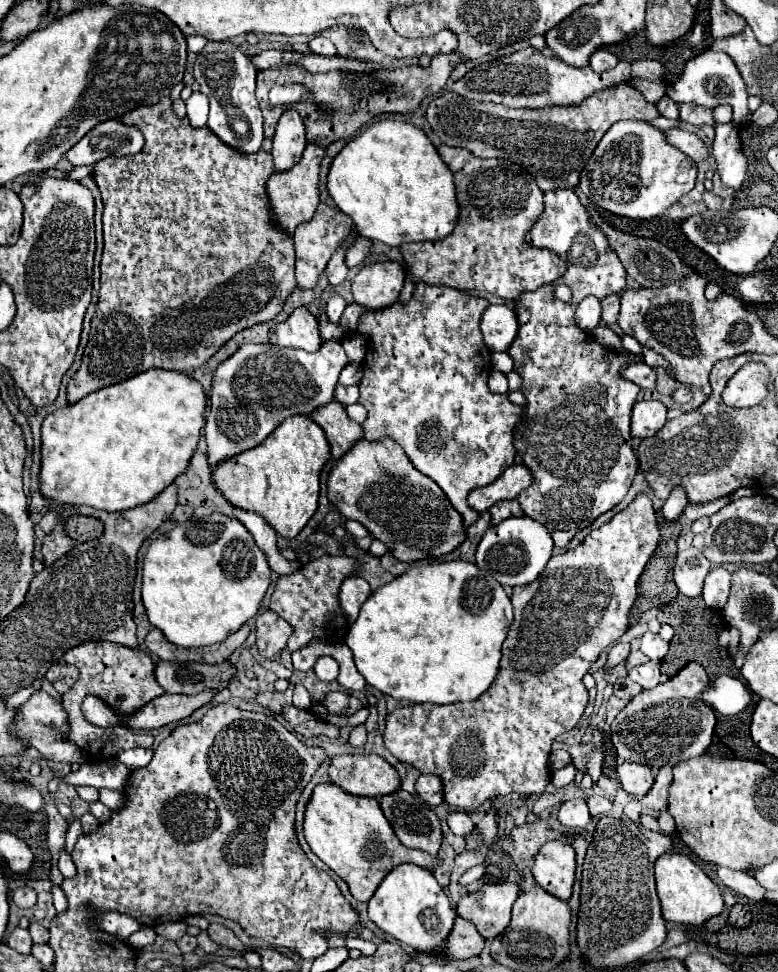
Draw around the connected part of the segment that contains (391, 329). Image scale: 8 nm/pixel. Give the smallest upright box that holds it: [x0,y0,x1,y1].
[356,283,522,525]

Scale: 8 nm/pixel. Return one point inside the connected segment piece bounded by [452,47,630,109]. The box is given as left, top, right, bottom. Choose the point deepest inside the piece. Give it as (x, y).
(528, 78)

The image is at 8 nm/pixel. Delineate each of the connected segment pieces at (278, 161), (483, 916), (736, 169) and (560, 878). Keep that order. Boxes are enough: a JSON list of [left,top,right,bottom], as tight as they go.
[[272,109,308,171],[456,881,518,941],[712,123,746,189],[532,841,576,901]]

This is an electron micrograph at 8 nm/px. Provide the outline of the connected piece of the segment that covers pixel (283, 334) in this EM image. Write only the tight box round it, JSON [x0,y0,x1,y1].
[270,307,322,351]

